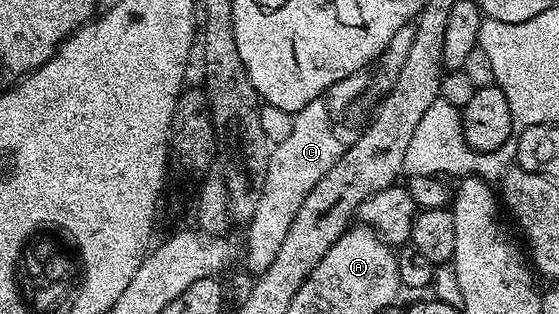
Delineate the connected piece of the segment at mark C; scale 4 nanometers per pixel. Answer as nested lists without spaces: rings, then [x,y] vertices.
[[[366,74],[350,75],[337,81],[332,87],[318,95],[309,105],[294,112],[292,128],[289,137],[280,144],[272,146],[267,156],[267,172],[264,185],[260,188],[260,199],[257,201],[256,212],[250,223],[246,224],[247,231],[247,267],[252,276],[257,277],[269,265],[273,265],[281,244],[285,242],[285,233],[289,233],[289,225],[293,225],[293,217],[297,209],[301,209],[301,201],[337,165],[343,155],[345,142],[339,134],[343,127],[339,122],[343,114],[351,107],[351,102],[358,95],[367,91]]]

